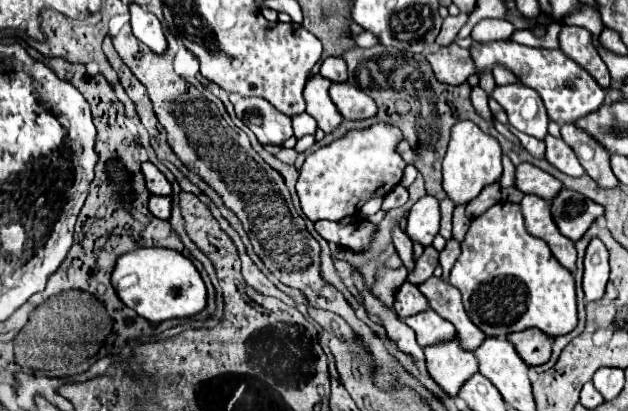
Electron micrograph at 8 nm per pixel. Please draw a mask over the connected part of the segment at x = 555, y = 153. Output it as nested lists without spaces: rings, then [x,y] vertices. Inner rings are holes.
[[[548,137],[544,139],[544,143],[546,143],[546,159],[558,169],[558,171],[562,171],[562,173],[570,173],[570,175],[574,175],[574,177],[578,177],[578,175],[582,175],[584,171],[582,171],[582,165],[578,163],[578,159],[576,159],[576,155],[574,155],[574,151],[562,141],[562,139],[554,139],[554,137]]]

